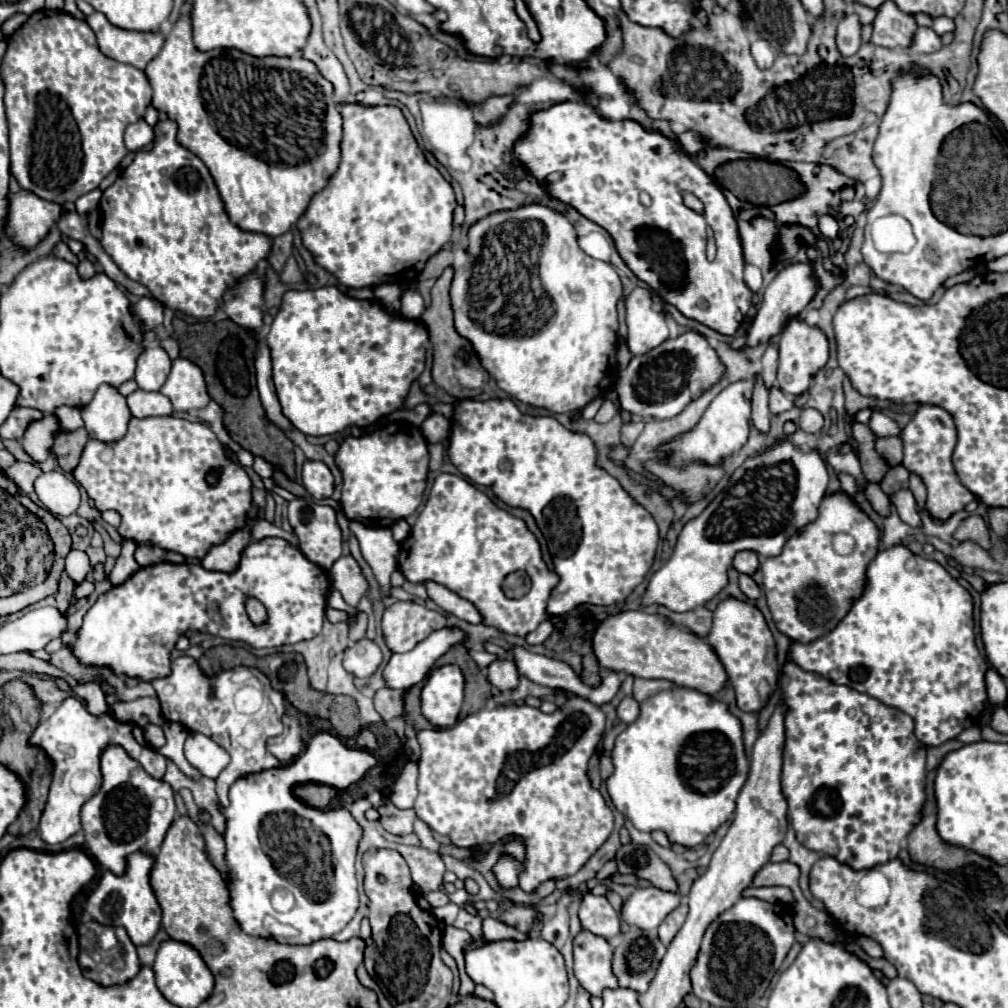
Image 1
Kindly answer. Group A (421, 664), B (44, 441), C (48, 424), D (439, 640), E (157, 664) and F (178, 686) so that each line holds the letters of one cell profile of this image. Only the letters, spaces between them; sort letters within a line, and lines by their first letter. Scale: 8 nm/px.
A D
B C
E
F

